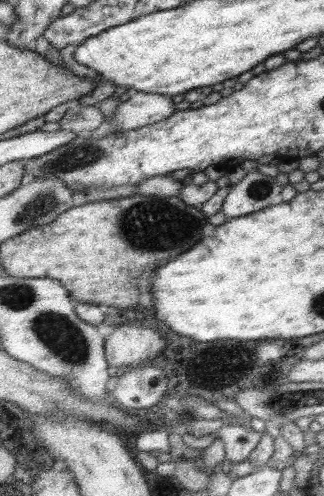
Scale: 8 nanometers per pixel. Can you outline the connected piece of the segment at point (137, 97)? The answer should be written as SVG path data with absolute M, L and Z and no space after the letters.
M131 93L125 102L119 102L109 121L112 132L124 132L157 123L175 113L175 105L168 95Z

